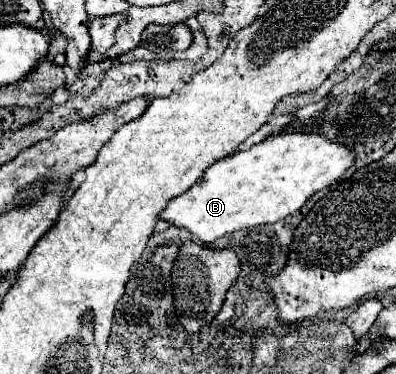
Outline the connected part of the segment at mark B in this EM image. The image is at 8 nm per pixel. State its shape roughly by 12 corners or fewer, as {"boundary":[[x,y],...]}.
{"boundary":[[321,135],[213,163],[159,219],[209,245],[277,223],[353,165]]}

